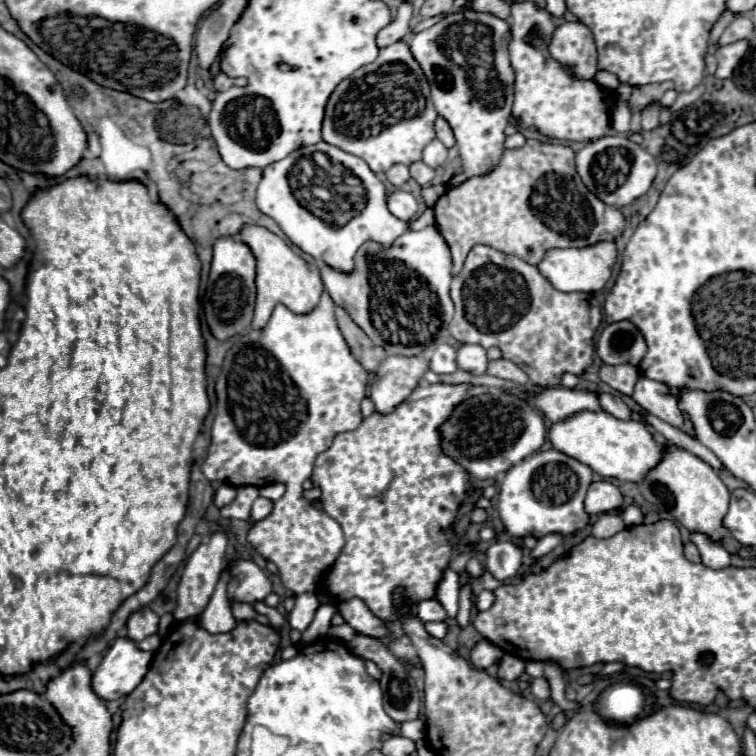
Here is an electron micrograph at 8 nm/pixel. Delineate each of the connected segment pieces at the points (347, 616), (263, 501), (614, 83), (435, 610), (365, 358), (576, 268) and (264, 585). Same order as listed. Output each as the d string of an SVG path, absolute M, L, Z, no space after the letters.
M352 597L348 601L340 601L338 603L338 611L342 613L344 621L358 633L364 633L368 637L386 637L388 635L388 629L384 627L384 621L378 619L370 609L368 605L358 599L358 597Z
M258 497L258 499L254 501L254 505L252 505L252 521L260 521L260 519L268 517L270 511L272 511L272 507L274 507L274 503L272 503L270 499Z
M602 71L596 73L594 81L596 81L600 87L604 87L604 89L612 89L612 91L616 91L618 85L620 85L620 81L618 81L618 77L614 77L614 73L602 73Z
M424 599L418 603L418 617L422 621L444 621L446 611L436 599Z
M336 307L336 321L338 321L338 327L340 327L352 355L358 359L358 363L366 371L374 373L378 369L378 365L384 361L386 351L378 349L378 345L374 345L370 341L370 337L366 337L366 333L362 333L362 329L358 329L358 325L354 325L350 315L342 307Z
M600 241L598 245L590 245L586 249L550 249L542 263L538 265L540 273L558 289L558 291L584 291L596 293L600 291L612 275L612 267L616 263L616 245L612 241Z
M238 559L232 565L232 579L228 583L230 601L254 603L262 601L270 593L272 593L272 581L254 561Z

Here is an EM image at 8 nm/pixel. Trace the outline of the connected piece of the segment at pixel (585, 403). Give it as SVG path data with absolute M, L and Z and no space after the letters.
M552 387L540 391L532 399L534 409L544 413L552 423L564 421L580 411L602 411L598 405L598 393L586 389L566 389L566 387Z

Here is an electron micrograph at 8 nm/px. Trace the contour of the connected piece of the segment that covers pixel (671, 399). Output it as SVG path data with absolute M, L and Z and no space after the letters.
M640 377L638 383L636 383L632 399L644 411L648 411L648 413L656 415L658 419L662 419L662 421L666 421L666 423L670 423L674 427L680 427L682 431L694 435L690 419L678 409L676 397L672 395L672 391L664 383L652 381L648 377Z

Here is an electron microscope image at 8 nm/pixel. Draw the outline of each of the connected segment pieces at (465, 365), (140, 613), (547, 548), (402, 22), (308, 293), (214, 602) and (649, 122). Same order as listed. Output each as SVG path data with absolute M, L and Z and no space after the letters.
M462 345L458 349L458 367L472 375L486 373L486 367L488 367L486 349L480 345Z
M142 607L134 611L126 623L128 637L133 641L142 641L144 637L154 635L158 631L158 621L160 617L150 607Z
M550 533L550 535L546 535L546 537L542 537L540 541L538 541L538 545L532 549L532 557L534 559L538 559L538 557L542 557L542 555L546 555L546 553L550 553L558 543L560 543L560 533Z
M402 1L402 5L398 7L398 17L378 33L376 45L378 47L392 45L392 43L400 41L406 33L410 33L410 27L408 27L410 17L412 17L412 3L410 1Z
M242 225L240 233L236 237L244 245L250 245L250 251L256 257L256 289L258 289L258 297L256 297L256 311L254 311L254 319L252 319L254 329L262 329L268 323L270 313L272 313L276 303L286 305L294 313L308 313L308 311L312 311L316 307L316 303L320 301L320 295L324 291L322 279L320 279L320 269L316 265L310 265L300 255L296 255L284 243L284 239L280 239L278 235L274 235L266 227Z
M226 569L220 575L220 581L208 601L208 607L202 611L200 623L210 633L226 633L236 625L236 619L230 611L230 601L226 601Z
M656 101L650 103L650 105L646 105L646 107L642 109L642 129L644 129L644 131L650 131L650 129L658 127L660 109L662 109L662 105L656 103Z

